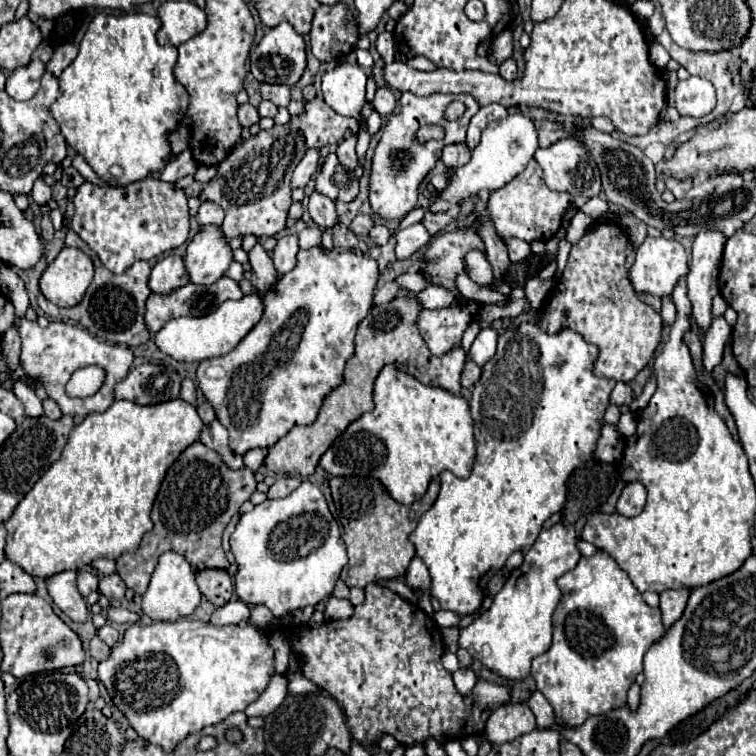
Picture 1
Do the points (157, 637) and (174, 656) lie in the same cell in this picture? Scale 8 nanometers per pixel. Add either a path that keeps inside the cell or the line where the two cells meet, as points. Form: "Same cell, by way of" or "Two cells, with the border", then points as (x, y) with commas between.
Same cell, by way of (172, 642)

